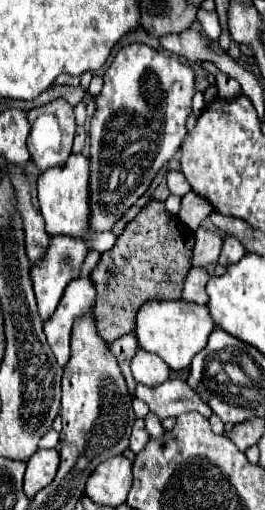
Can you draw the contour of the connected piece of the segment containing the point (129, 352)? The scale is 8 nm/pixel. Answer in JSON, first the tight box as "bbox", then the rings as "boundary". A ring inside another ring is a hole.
{"bbox":[108,333,138,397],"boundary":[[[128,333],[128,335],[120,337],[120,339],[116,339],[114,343],[110,343],[108,347],[110,347],[110,351],[116,355],[118,365],[120,365],[120,369],[122,369],[122,373],[124,373],[126,383],[128,383],[128,391],[130,391],[130,395],[134,397],[136,381],[134,381],[134,377],[132,377],[132,373],[130,373],[130,361],[132,361],[134,353],[138,351],[138,339],[136,339],[136,335],[134,335],[134,333]]]}

